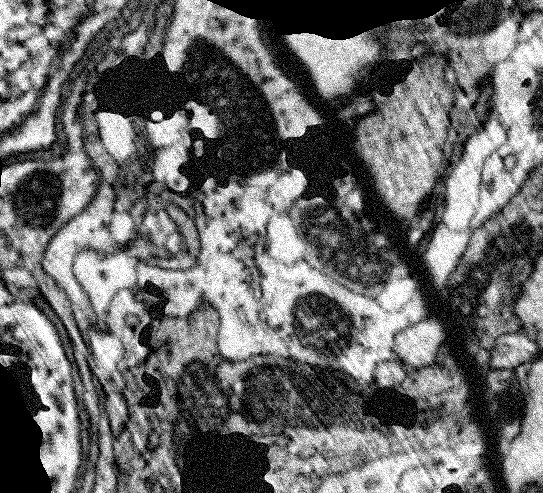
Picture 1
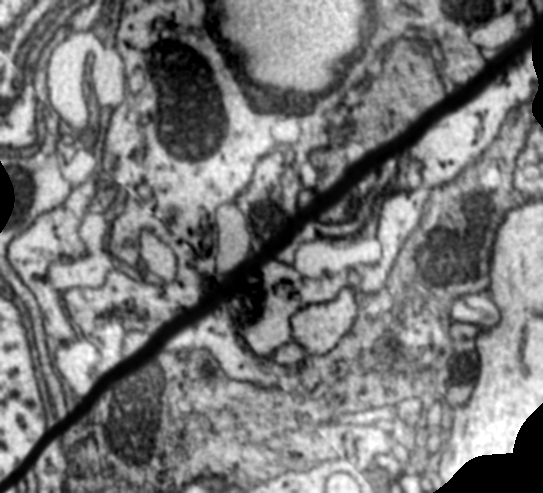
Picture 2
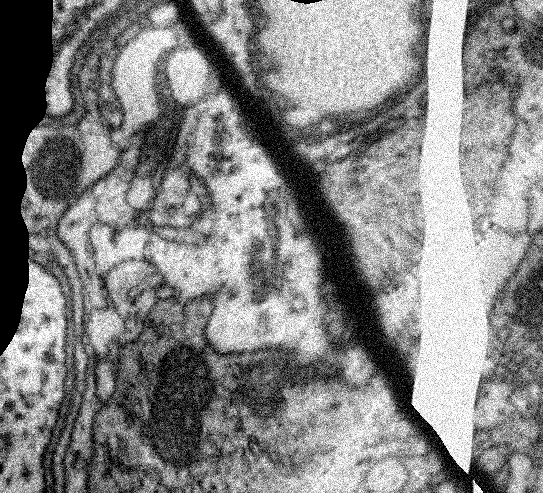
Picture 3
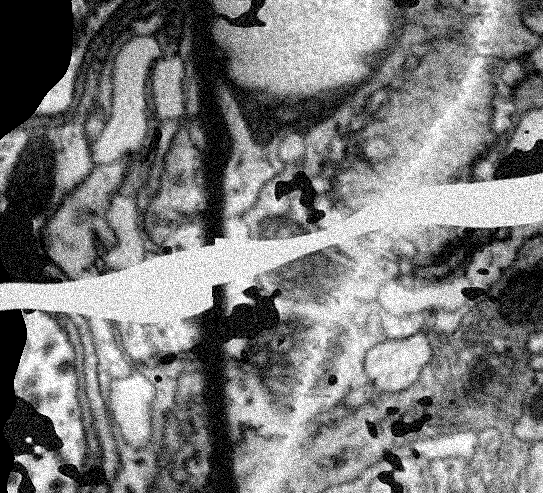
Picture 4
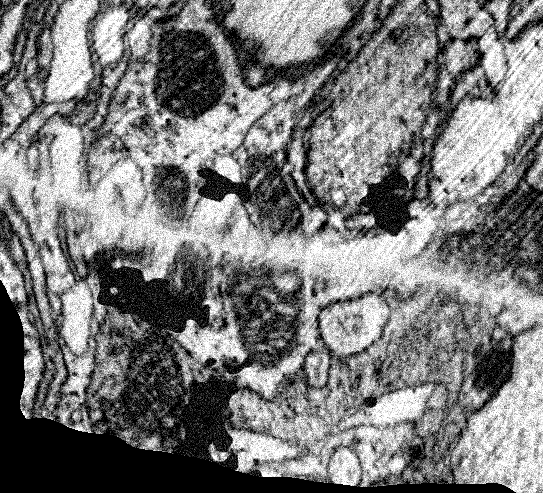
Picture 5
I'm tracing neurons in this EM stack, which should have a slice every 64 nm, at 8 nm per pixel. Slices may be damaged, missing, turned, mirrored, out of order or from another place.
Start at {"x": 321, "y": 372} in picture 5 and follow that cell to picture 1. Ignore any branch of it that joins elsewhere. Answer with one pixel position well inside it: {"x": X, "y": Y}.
{"x": 390, "y": 374}

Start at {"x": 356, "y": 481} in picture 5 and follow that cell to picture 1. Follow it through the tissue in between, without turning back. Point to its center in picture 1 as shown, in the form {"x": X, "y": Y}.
{"x": 416, "y": 484}

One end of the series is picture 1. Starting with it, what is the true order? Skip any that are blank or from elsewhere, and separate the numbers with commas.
1, 3, 2, 4, 5

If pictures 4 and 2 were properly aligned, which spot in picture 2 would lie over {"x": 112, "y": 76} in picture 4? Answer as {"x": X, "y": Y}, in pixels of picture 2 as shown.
{"x": 50, "y": 77}

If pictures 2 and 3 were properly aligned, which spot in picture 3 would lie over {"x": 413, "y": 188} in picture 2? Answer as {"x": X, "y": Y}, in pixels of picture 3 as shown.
{"x": 512, "y": 237}

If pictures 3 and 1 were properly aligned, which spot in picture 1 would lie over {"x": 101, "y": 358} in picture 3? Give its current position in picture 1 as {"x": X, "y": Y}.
{"x": 114, "y": 391}

